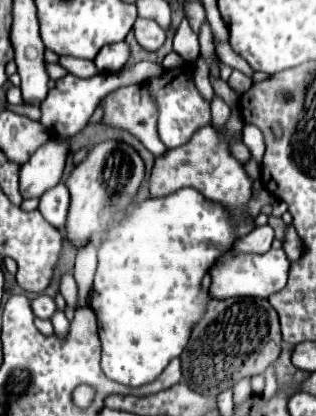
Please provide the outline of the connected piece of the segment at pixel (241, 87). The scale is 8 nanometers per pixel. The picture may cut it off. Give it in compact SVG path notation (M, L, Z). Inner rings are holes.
M233 71L231 77L229 77L229 87L235 89L235 91L239 91L239 93L245 93L251 87L251 83L253 81L247 75L243 75L241 71Z

